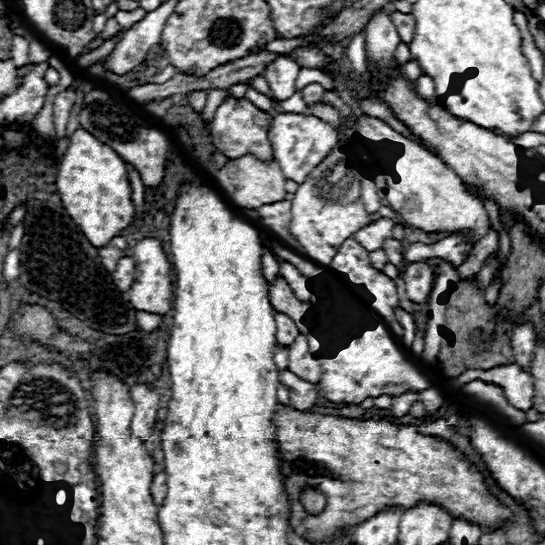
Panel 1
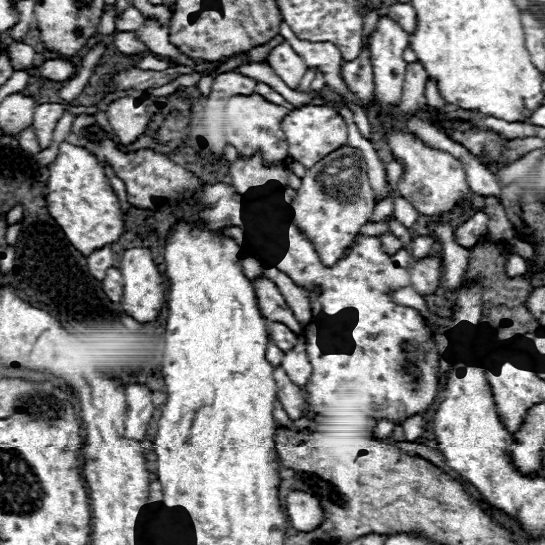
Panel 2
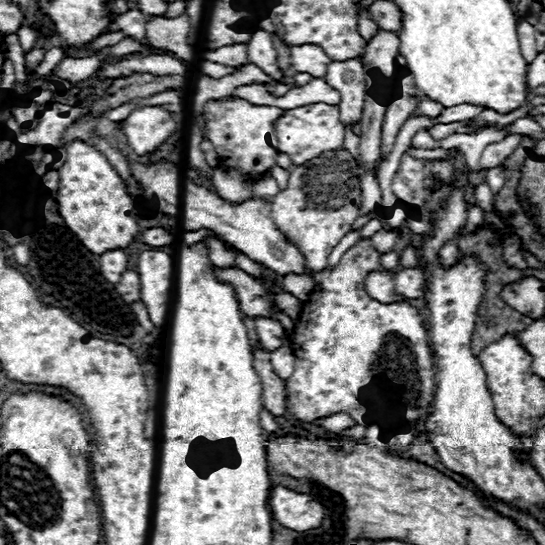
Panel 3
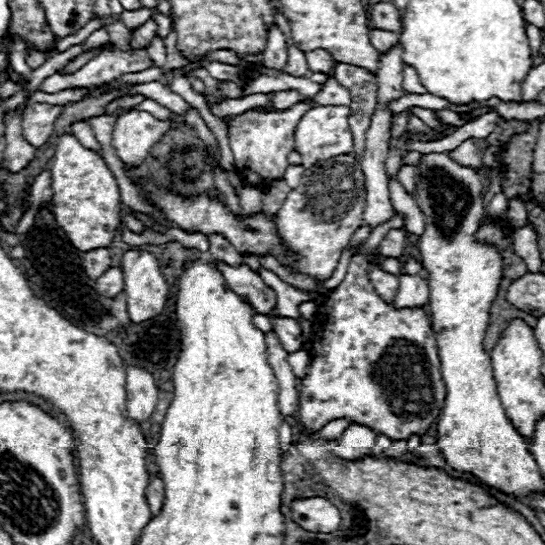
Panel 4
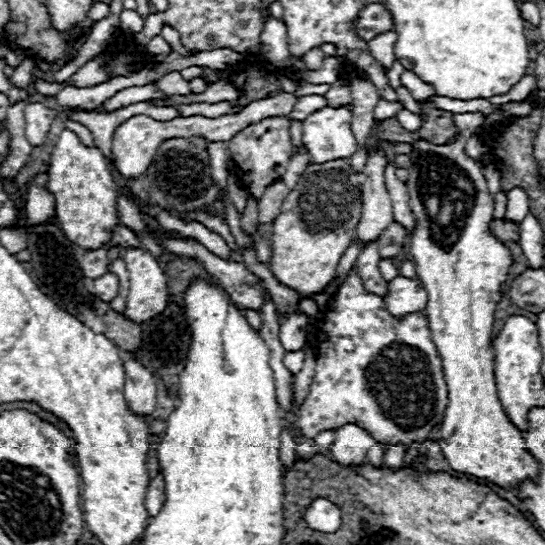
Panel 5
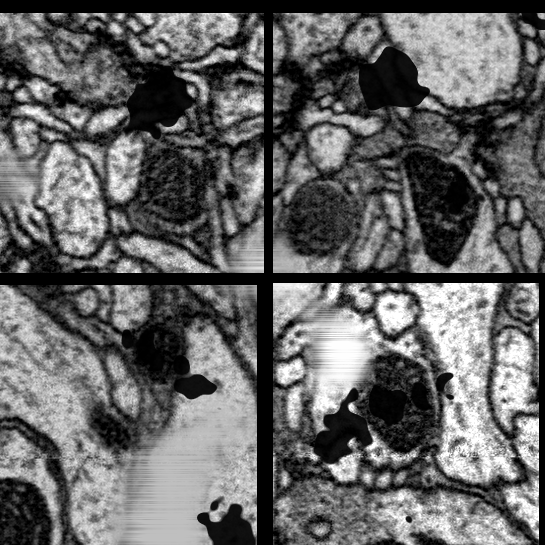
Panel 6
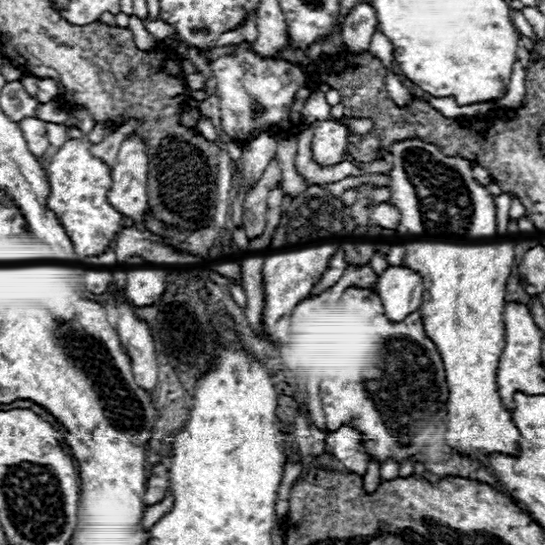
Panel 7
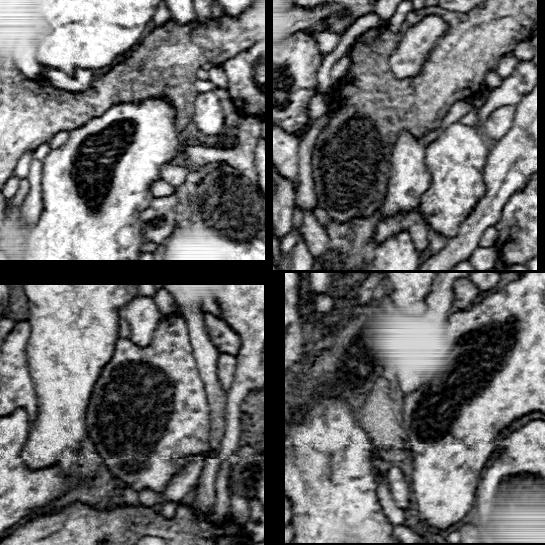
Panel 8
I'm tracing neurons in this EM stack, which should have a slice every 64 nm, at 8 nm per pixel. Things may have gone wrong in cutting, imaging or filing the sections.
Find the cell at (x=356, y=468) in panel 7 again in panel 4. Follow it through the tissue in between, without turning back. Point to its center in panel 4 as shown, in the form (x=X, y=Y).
(x=357, y=442)

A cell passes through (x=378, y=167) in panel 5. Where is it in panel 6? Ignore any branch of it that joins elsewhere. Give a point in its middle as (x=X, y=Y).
(x=374, y=226)

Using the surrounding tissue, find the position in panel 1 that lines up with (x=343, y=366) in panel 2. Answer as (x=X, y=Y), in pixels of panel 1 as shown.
(x=349, y=360)

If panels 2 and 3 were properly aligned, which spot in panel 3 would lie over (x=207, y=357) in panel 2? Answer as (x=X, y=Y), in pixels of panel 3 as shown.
(x=185, y=353)

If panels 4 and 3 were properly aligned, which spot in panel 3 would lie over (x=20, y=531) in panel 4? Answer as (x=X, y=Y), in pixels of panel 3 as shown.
(x=29, y=532)

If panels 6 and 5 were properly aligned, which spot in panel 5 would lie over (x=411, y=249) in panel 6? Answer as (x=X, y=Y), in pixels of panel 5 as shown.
(x=412, y=236)

